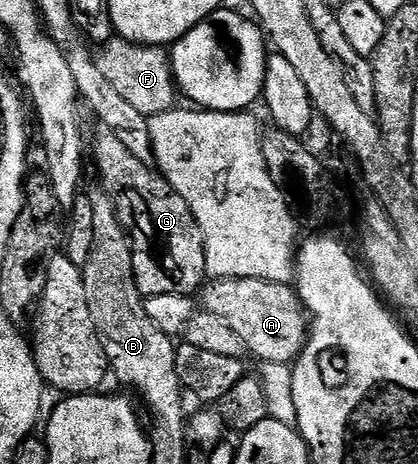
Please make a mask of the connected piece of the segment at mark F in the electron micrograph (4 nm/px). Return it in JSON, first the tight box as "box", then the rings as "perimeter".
{"box":[95,38,178,117],"perimeter":[[[113,38],[103,45],[104,48],[95,57],[99,70],[107,79],[138,110],[146,117],[157,116],[163,112],[173,111],[177,107],[178,89],[176,79],[172,77],[172,62],[167,47],[150,44],[135,44],[129,40]]]}

